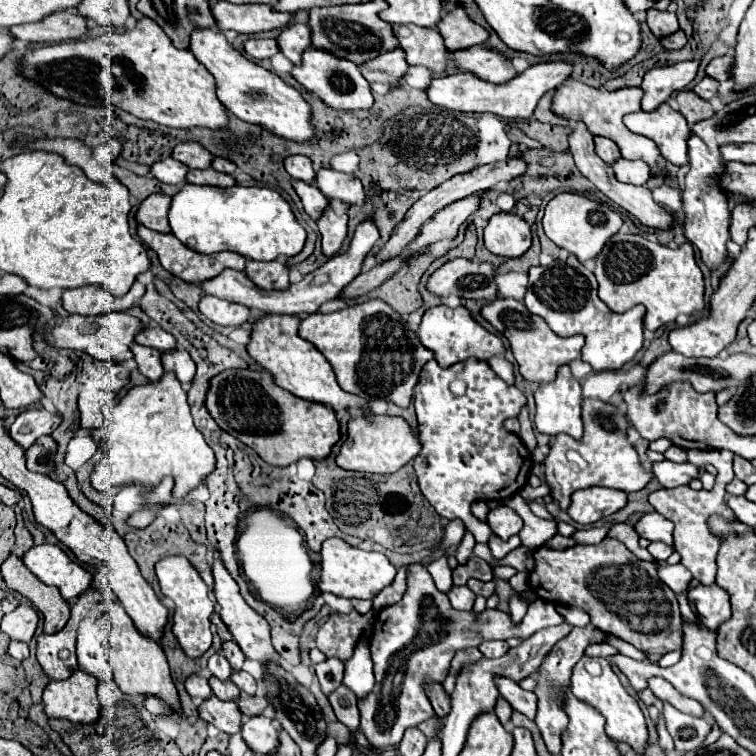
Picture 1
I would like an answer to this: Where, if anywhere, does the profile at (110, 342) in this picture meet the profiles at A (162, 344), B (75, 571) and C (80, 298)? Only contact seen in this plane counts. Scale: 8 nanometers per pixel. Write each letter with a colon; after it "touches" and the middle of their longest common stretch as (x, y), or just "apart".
A: touches (137, 332)
B: apart
C: touches (98, 313)

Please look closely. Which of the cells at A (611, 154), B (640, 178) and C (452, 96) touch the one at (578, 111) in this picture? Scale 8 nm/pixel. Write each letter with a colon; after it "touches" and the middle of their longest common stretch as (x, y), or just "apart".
A: touches (611, 141)
B: touches (643, 161)
C: touches (560, 84)

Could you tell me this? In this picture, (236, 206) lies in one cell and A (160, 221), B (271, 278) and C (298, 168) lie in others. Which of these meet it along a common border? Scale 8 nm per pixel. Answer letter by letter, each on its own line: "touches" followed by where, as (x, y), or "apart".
A: touches (168, 215)
B: touches (265, 261)
C: apart

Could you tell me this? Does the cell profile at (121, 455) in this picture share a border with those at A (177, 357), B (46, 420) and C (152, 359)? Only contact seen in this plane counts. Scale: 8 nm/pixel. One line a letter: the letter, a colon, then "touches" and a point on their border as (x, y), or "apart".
A: touches (177, 378)
B: apart
C: touches (158, 379)

